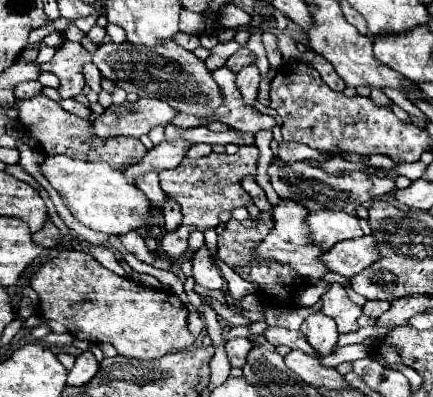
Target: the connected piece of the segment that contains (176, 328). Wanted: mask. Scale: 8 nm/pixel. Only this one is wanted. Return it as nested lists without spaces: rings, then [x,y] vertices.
[[[60,251],[32,277],[30,287],[40,297],[38,315],[44,321],[58,321],[74,337],[90,343],[112,343],[124,357],[158,359],[196,341],[186,327],[188,309],[172,301],[172,293],[120,277],[84,251]]]

